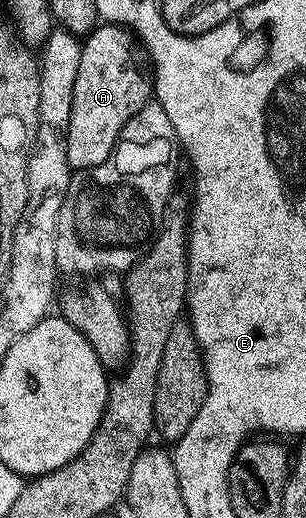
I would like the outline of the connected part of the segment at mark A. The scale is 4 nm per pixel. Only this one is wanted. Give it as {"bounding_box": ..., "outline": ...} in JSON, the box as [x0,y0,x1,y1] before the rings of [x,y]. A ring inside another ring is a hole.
{"bounding_box":[67,25,151,169],"outline":[[[98,25],[84,36],[79,57],[79,74],[75,77],[71,125],[67,133],[67,157],[70,168],[84,169],[103,165],[103,161],[111,157],[123,125],[127,125],[127,121],[131,121],[131,117],[135,117],[135,113],[139,113],[143,105],[151,102],[151,79],[146,68],[145,71],[141,68],[141,55],[143,59],[143,51],[134,32],[120,25]]]}

